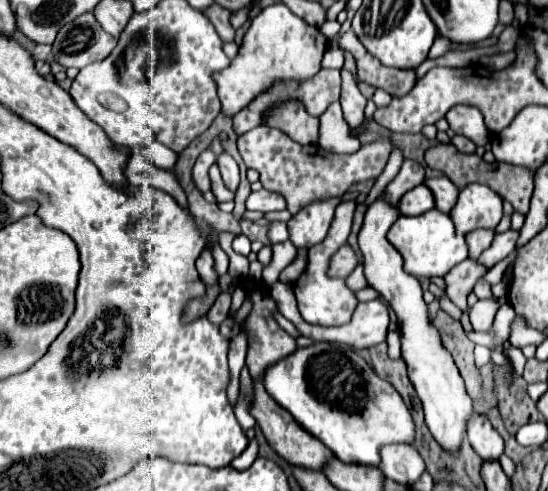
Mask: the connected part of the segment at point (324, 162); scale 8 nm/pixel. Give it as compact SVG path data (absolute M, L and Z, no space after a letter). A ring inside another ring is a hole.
M258 126L238 138L238 152L246 168L260 172L262 186L266 190L278 192L286 198L292 216L316 200L342 198L354 182L378 178L388 162L390 148L390 140L378 140L362 146L356 154L330 154L322 152L318 146L302 146L290 140L284 132L268 126Z

